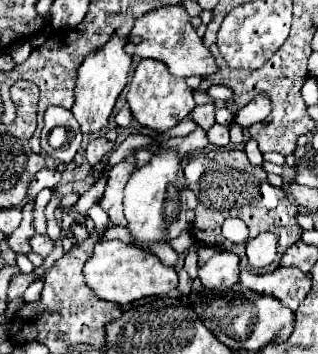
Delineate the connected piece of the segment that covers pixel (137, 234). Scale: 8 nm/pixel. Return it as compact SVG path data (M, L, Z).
M174 151L156 153L152 161L140 169L136 169L124 191L124 215L126 215L126 229L130 231L134 245L142 249L150 249L154 243L170 243L172 239L180 237L186 223L186 187L178 181L176 171L180 167L180 157Z

